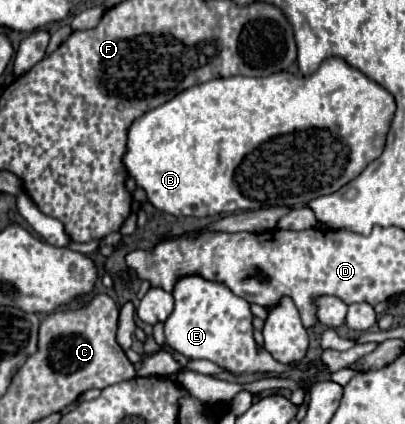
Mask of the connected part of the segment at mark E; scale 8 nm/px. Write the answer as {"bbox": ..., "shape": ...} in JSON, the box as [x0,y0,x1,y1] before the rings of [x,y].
{"bbox":[164,274,288,376],"shape":[[[198,274],[180,276],[172,290],[174,310],[164,322],[166,344],[184,354],[190,360],[206,358],[226,372],[240,376],[250,372],[284,372],[288,370],[284,364],[274,360],[270,352],[260,348],[254,340],[252,330],[252,312],[250,304],[236,296],[226,284],[206,280]]]}

